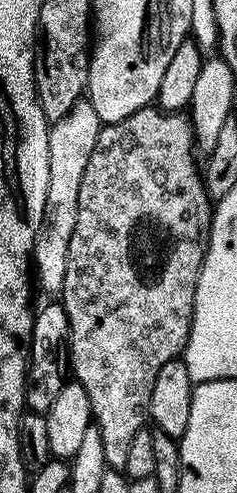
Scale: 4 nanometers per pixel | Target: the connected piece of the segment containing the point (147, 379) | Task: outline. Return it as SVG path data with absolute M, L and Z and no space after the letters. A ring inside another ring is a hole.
M151 105L124 117L124 121L103 126L96 141L96 149L92 149L92 157L88 157L88 169L84 169L84 177L80 180L76 229L72 229L72 241L68 241L68 269L64 269L60 302L68 313L70 326L70 369L73 378L80 385L84 385L84 393L88 393L90 398L92 423L98 428L100 441L104 444L107 468L121 469L126 464L132 440L136 438L136 433L140 433L147 426L152 385L156 385L156 377L161 367L168 365L168 361L179 358L185 352L194 320L196 285L206 256L206 238L210 234L211 218L212 200L206 191L205 183L202 182L200 163L196 158L194 127L185 114L167 113Z

